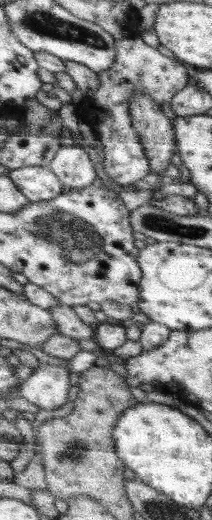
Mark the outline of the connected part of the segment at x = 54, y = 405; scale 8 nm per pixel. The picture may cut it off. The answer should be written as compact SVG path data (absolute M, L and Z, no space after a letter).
M42 365L22 384L22 396L42 410L59 410L69 403L71 372L53 365Z

